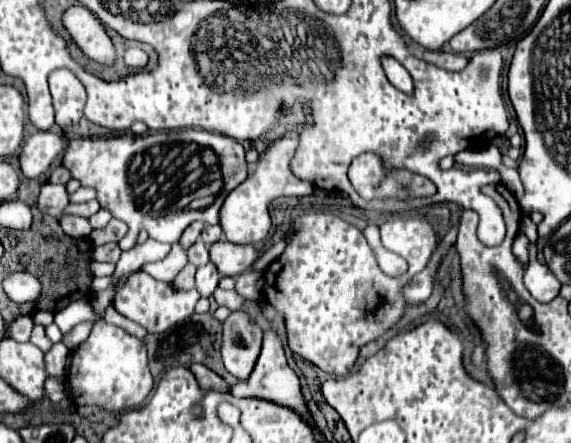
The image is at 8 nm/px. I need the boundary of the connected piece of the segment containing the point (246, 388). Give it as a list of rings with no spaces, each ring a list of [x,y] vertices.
[[[268,329],[264,331],[264,343],[262,343],[262,353],[256,361],[254,371],[250,373],[250,377],[246,381],[238,381],[236,385],[230,385],[230,393],[234,397],[262,397],[280,405],[286,405],[290,409],[294,409],[304,421],[308,421],[308,409],[306,403],[300,395],[300,381],[298,375],[288,367],[286,363],[286,355],[284,355],[284,347],[282,347],[282,339],[278,335],[276,329]]]

